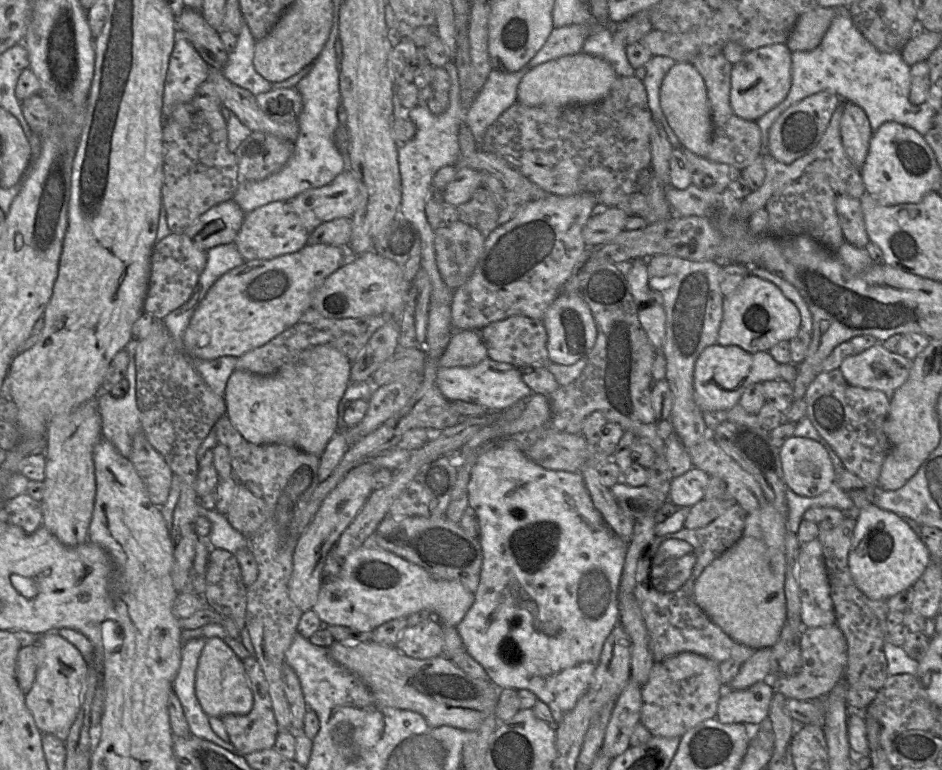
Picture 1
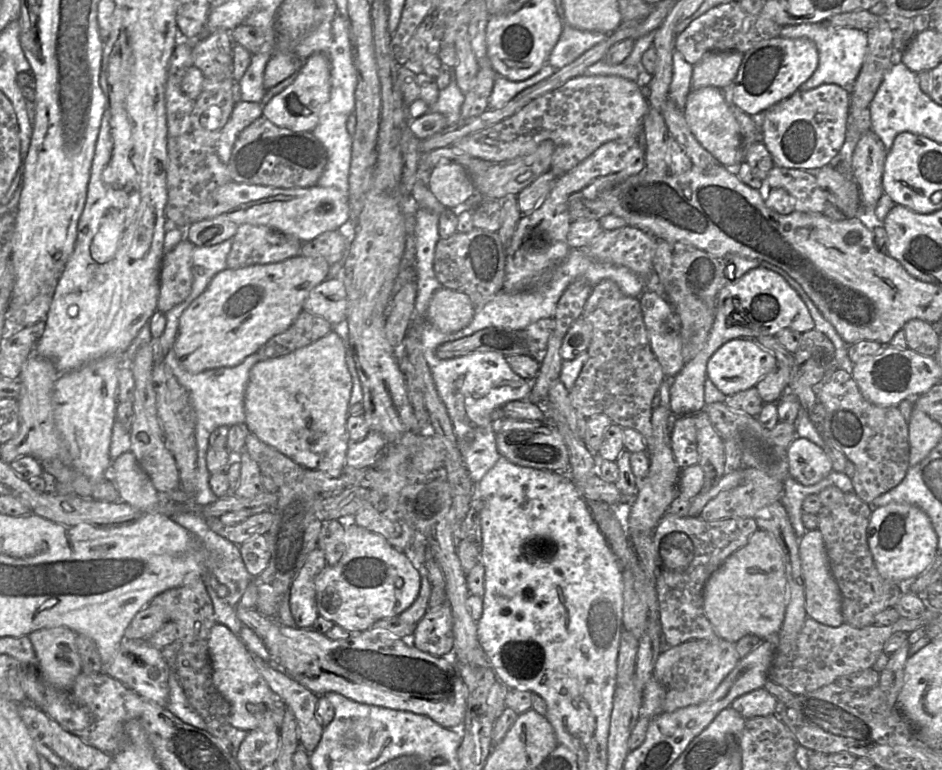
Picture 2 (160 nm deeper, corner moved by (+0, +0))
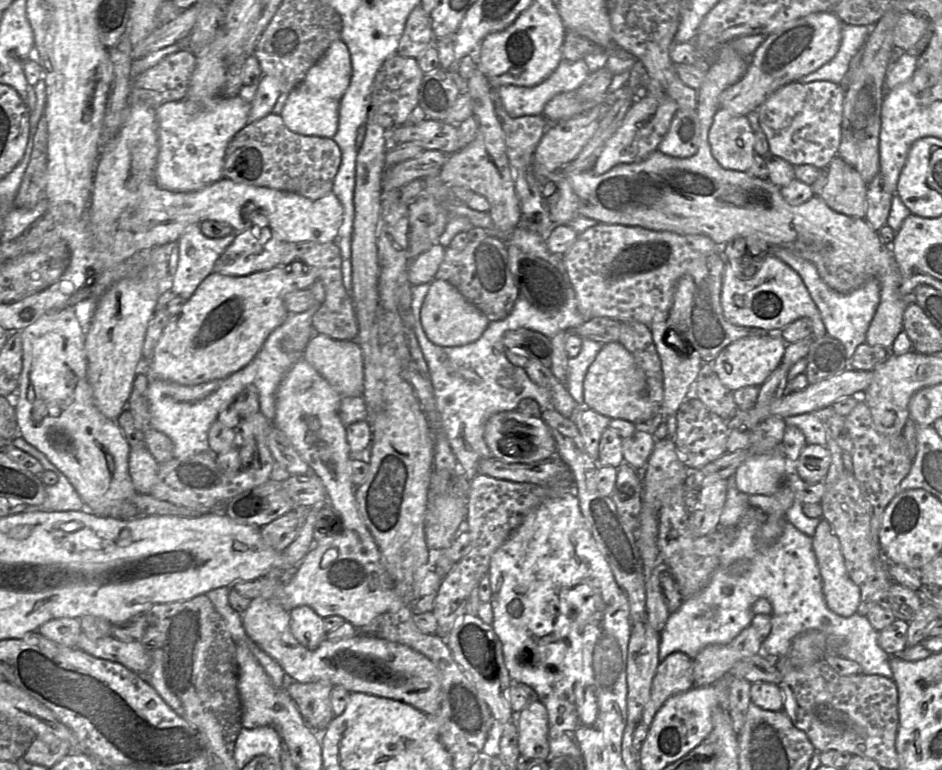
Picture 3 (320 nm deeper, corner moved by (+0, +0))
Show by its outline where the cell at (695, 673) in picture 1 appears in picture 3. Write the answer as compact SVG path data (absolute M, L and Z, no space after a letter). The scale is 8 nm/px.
M749 626L728 644L711 644L692 659L695 687L714 684L726 675L738 661L758 655L762 640L757 631Z

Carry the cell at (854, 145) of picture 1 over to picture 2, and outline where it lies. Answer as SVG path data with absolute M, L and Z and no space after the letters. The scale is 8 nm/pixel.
M873 130L857 141L852 156L851 175L859 186L864 212L872 212L884 194L882 177L887 151Z

